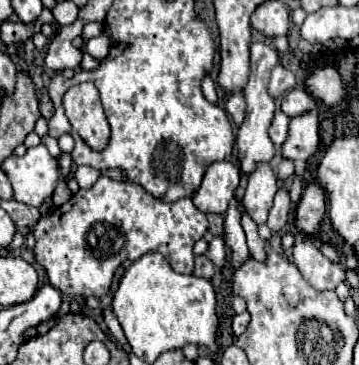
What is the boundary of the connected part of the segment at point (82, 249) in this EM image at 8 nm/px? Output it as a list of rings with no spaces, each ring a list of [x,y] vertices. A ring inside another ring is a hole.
[[[99,177],[91,189],[79,189],[65,205],[41,217],[35,225],[35,259],[47,271],[53,287],[67,295],[105,297],[117,267],[147,251],[159,251],[177,273],[193,273],[193,245],[207,231],[207,215],[191,199],[167,203],[149,195],[137,183],[117,183]]]

